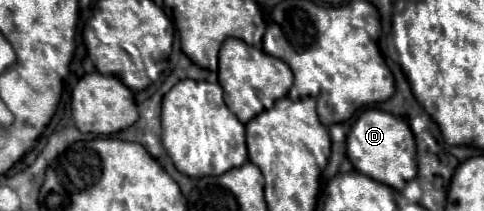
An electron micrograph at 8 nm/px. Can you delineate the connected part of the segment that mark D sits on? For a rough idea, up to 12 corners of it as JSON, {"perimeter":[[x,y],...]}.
{"perimeter":[[363,111],[345,147],[359,173],[397,191],[417,175],[413,133]]}

